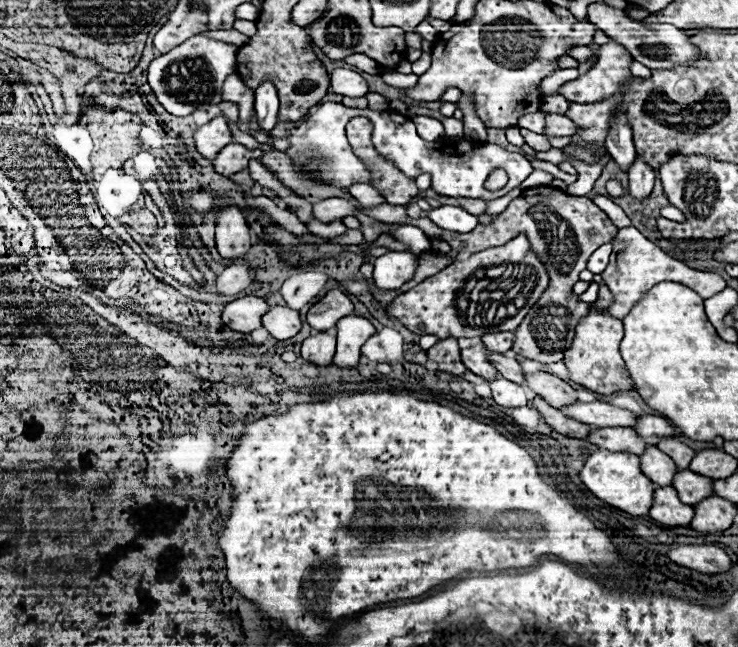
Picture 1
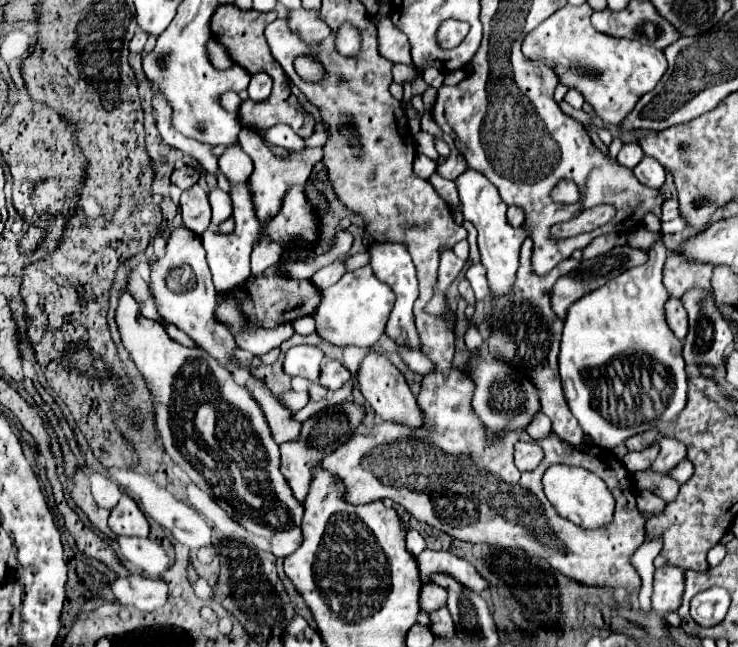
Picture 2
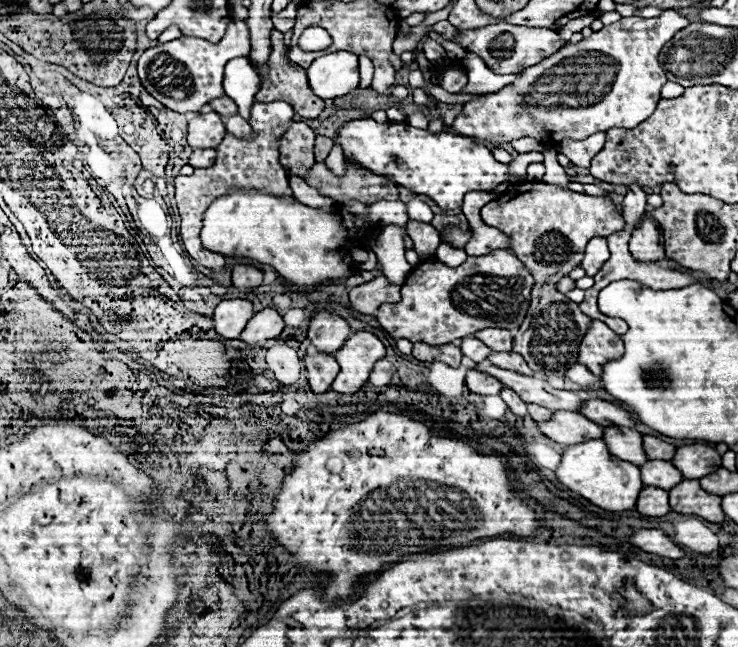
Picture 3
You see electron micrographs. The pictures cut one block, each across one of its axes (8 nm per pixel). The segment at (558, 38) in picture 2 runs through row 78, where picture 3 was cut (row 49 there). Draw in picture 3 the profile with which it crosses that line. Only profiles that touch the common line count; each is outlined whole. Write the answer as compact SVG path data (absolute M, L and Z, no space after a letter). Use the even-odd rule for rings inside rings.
M664 10L652 20L626 16L590 38L566 44L556 54L528 66L514 84L486 98L470 100L456 116L452 130L492 144L512 142L522 136L558 144L566 138L584 140L610 128L634 128L654 112L660 88L666 84L666 76L658 66L660 48L686 26L688 20L676 10Z

